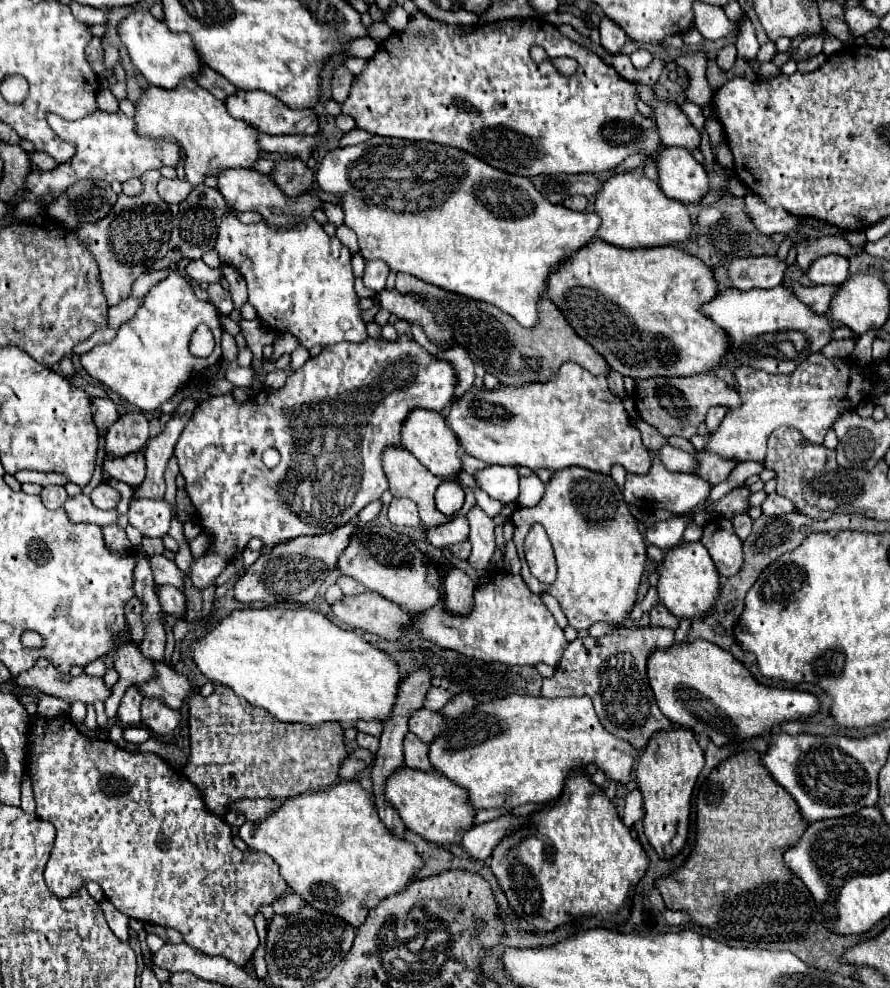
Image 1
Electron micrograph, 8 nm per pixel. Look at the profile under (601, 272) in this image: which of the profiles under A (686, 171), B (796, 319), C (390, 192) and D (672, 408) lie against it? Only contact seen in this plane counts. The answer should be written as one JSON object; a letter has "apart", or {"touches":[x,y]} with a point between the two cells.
{"A":"apart","B":{"touches":[717,323]},"C":{"touches":[565,262]},"D":{"touches":[675,376]}}

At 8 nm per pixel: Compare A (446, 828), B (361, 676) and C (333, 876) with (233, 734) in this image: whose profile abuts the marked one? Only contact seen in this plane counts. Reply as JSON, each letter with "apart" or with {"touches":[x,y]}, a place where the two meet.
{"A":"apart","B":{"touches":[271,713]},"C":{"touches":[311,791]}}

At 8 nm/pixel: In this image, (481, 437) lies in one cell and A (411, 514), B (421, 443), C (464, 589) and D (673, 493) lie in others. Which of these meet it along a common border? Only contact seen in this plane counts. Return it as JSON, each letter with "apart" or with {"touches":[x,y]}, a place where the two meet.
{"A":"apart","B":{"touches":[454,433]},"C":"apart","D":{"touches":[643,473]}}

